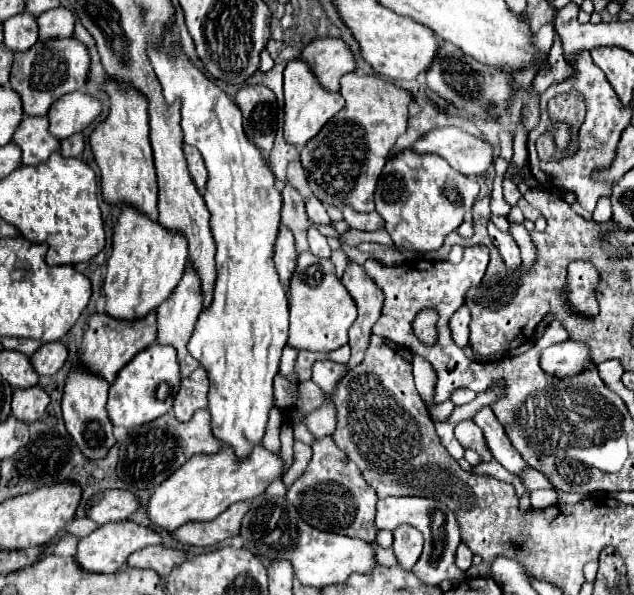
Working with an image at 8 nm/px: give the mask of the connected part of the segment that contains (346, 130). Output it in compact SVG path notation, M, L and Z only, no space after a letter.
M349 72L341 78L345 108L327 122L301 150L301 164L311 192L333 206L349 204L357 212L373 212L373 192L377 178L387 162L389 150L409 126L411 92L397 88L379 76Z

